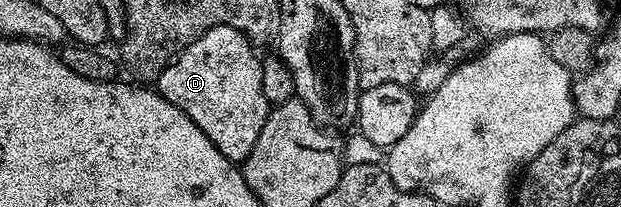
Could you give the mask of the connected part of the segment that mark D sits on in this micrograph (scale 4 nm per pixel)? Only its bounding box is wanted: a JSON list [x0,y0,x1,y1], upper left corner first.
[157,25,269,163]

